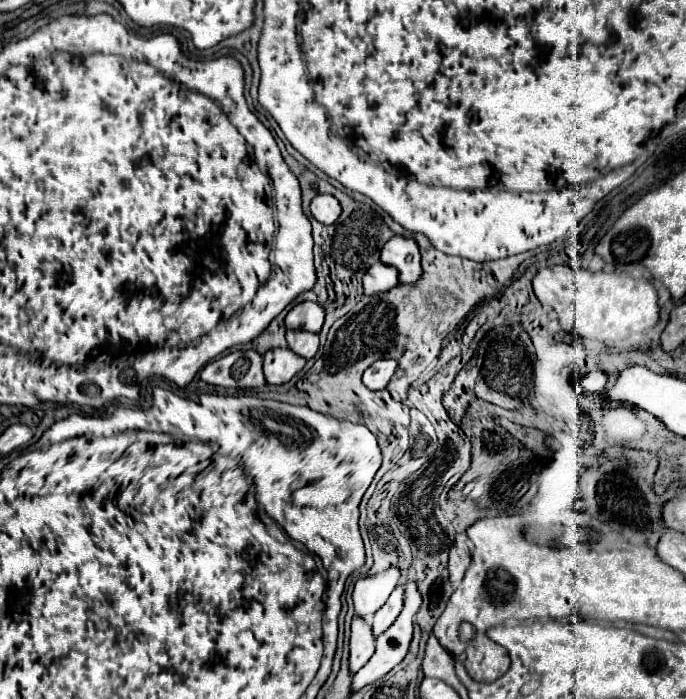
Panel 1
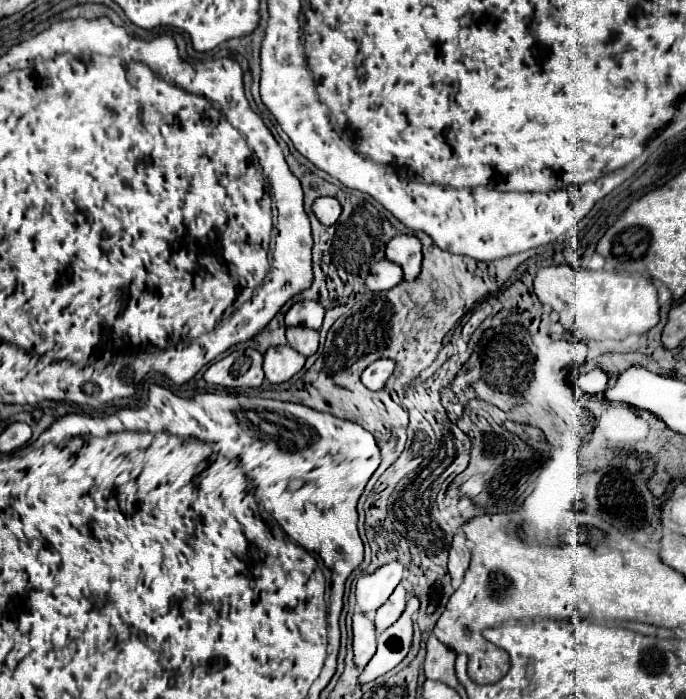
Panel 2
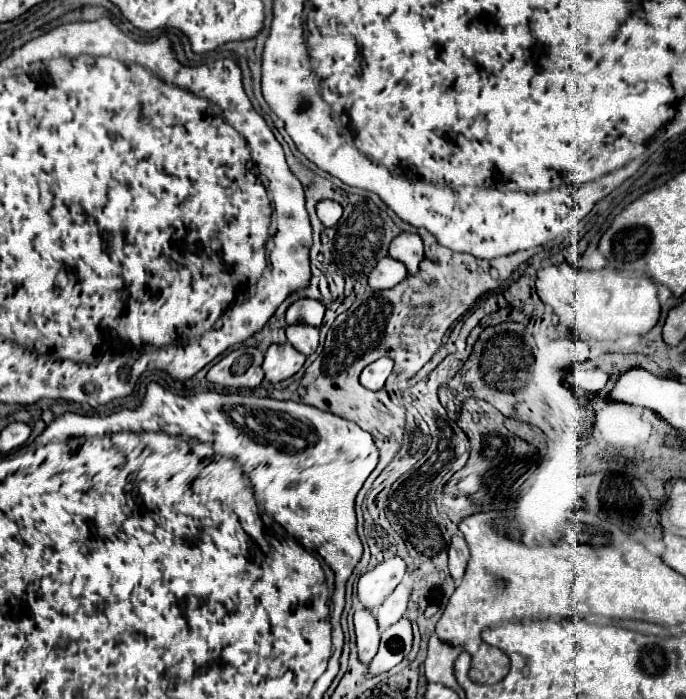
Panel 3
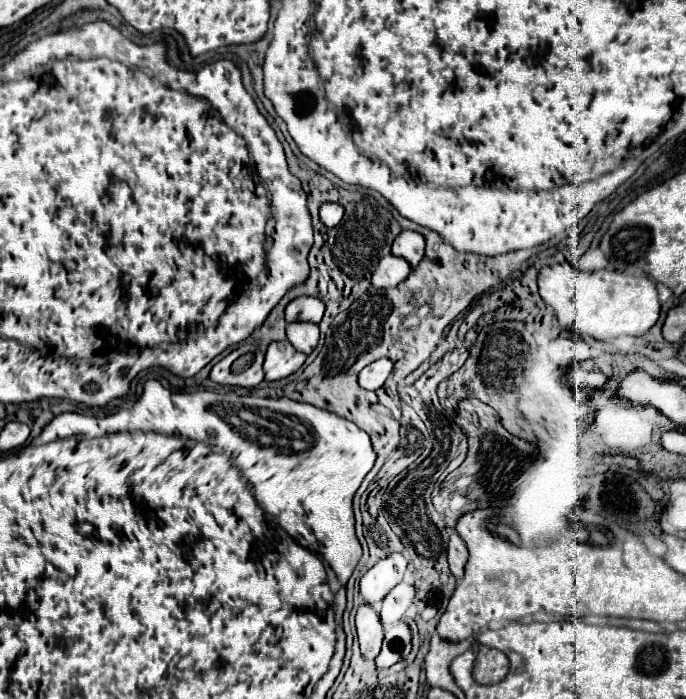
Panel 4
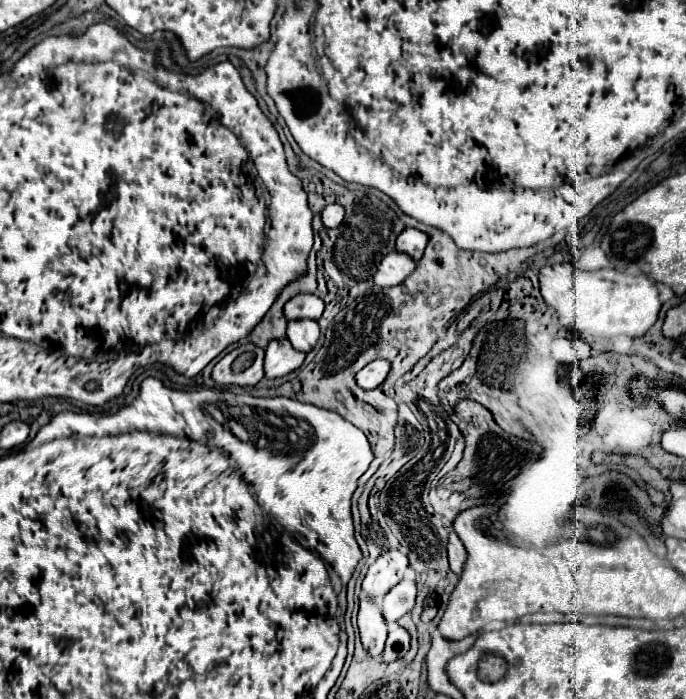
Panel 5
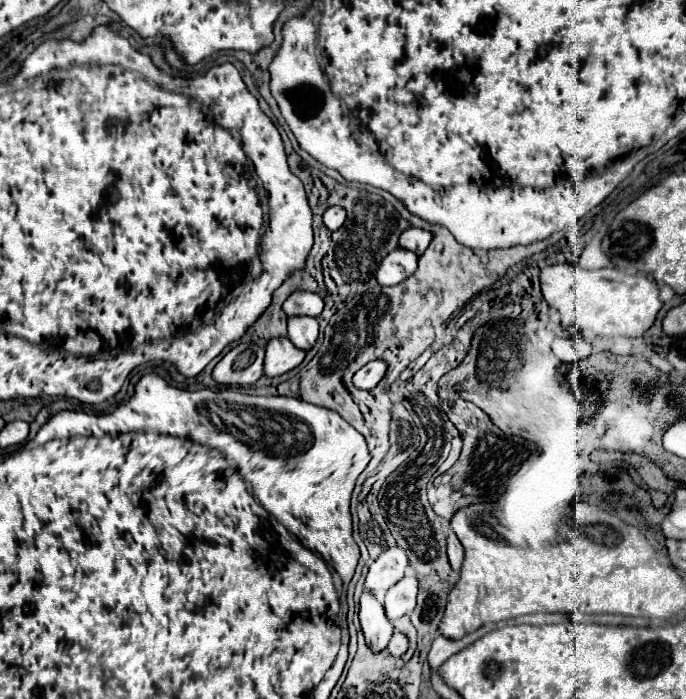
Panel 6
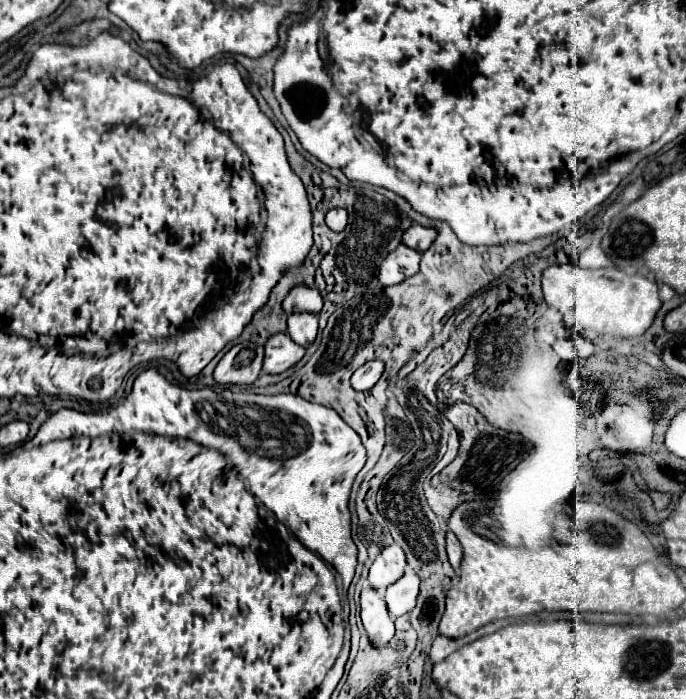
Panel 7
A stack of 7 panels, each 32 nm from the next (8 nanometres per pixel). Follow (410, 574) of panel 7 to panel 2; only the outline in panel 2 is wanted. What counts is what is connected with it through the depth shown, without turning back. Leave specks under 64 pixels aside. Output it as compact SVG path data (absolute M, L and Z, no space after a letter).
M398 584L396 590L392 592L392 596L376 610L376 630L384 632L384 628L392 626L400 614L406 608L406 600L408 600L408 586L406 584Z

